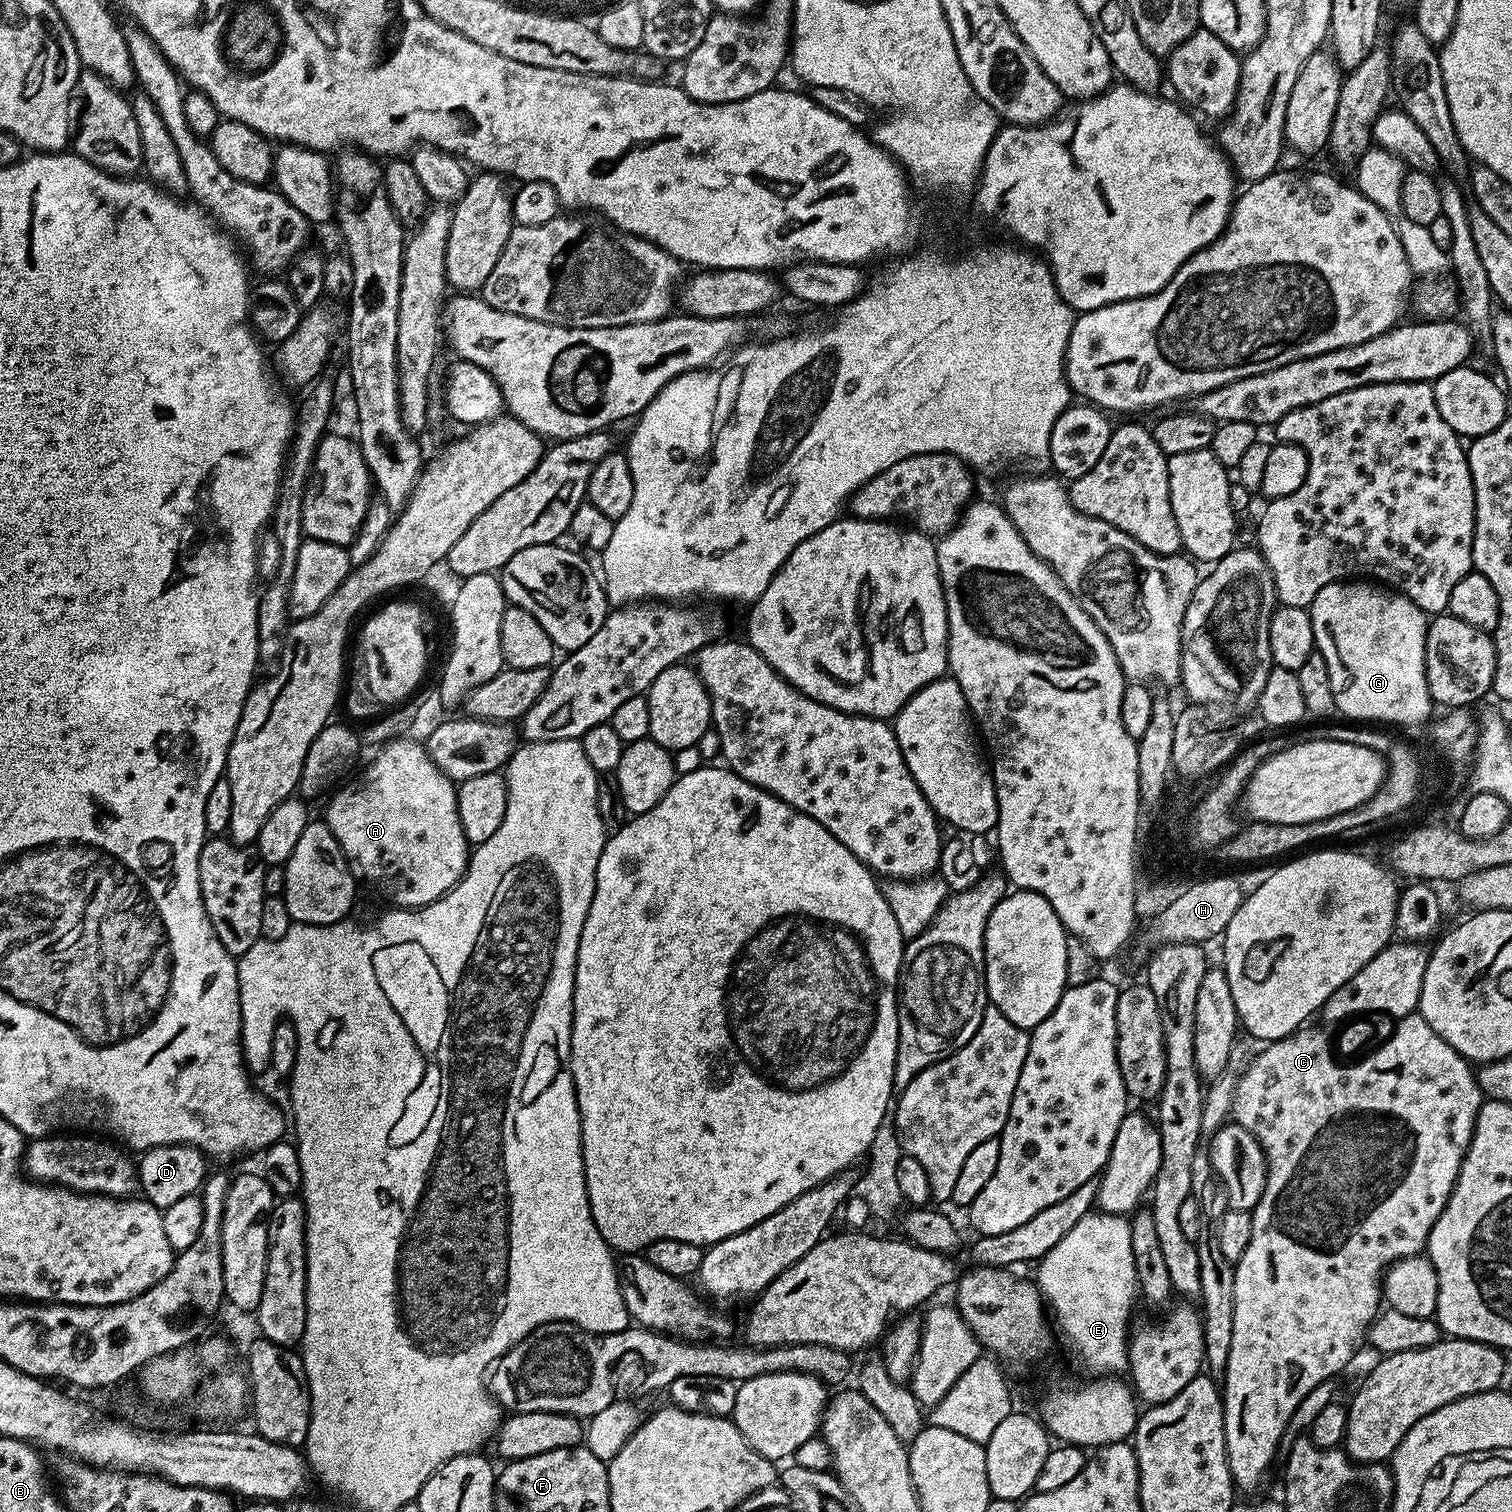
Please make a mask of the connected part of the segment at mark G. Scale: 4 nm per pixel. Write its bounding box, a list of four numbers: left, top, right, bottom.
[1310,578,1433,726]

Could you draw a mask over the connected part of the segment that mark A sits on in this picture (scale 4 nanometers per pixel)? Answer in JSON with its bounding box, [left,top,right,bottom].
[322,738,470,908]

